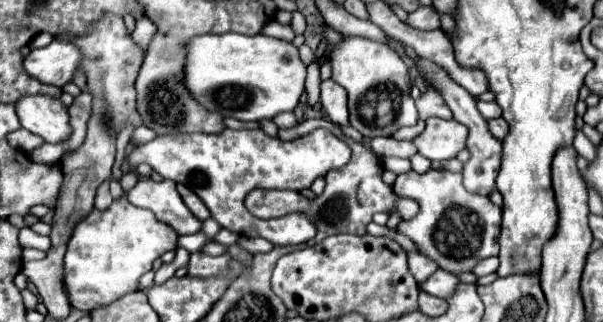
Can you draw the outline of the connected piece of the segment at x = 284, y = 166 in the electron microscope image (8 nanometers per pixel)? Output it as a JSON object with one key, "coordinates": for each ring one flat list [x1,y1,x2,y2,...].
{"coordinates":[[224,129,224,131,214,133,214,135,208,135,208,133,158,135,154,141,136,147,128,155,128,165,132,169,136,169,140,163,148,163,164,179,184,183,188,189,192,189,206,203,212,219,218,221,220,227,224,227,232,233,238,233,238,235,246,235,246,237,264,237,272,245,302,245,302,243,308,243,310,239,314,239,316,227,314,227,314,223,310,223,300,213,292,213,292,215,284,215,280,219,268,219,268,221,258,219,258,217,250,215,250,211,246,209,244,197,252,189,290,189,290,191,308,189,314,179,324,177,330,169,338,169,338,167,346,165,348,161,350,161,350,147,326,129,316,129,316,131,312,131,312,133,308,133,300,139,294,139,294,141,282,141,278,137,270,137,262,129,252,129,252,131]]}

